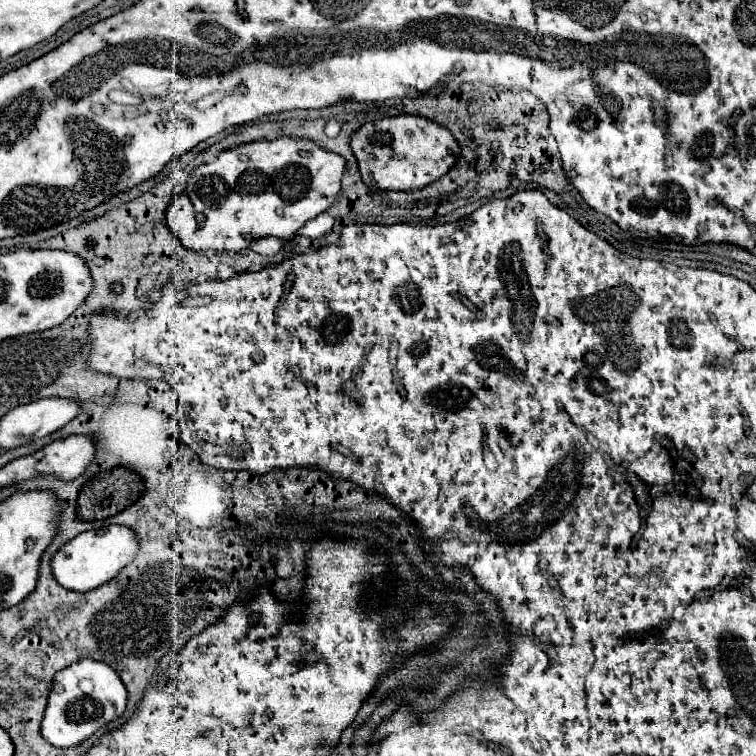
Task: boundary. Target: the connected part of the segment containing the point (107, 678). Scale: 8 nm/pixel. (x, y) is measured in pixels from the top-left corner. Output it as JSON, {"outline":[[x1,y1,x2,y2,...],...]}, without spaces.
{"outline":[[90,658,76,660,74,664,56,672,46,702,46,712,40,724,40,732,50,744,58,748,76,746,90,738,96,730,104,728,110,720,118,718,126,708,126,696,128,692,122,680,108,664]]}

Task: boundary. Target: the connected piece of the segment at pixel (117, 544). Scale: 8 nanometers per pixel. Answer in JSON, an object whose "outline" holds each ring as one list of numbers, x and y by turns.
{"outline":[[104,526,98,530,88,530,68,540,58,548,58,552,50,560,54,580,68,590,88,592,104,582,112,580,138,552,138,536,134,530,126,526]]}

